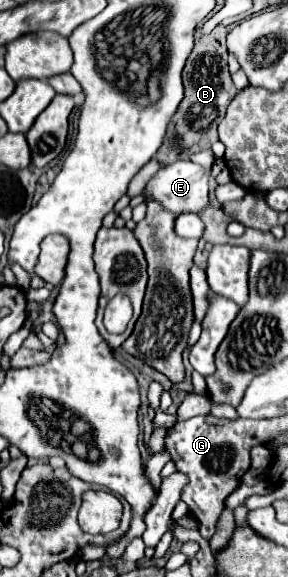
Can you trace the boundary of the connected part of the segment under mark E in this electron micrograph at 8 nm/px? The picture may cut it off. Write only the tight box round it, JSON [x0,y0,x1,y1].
[145,161,211,215]

